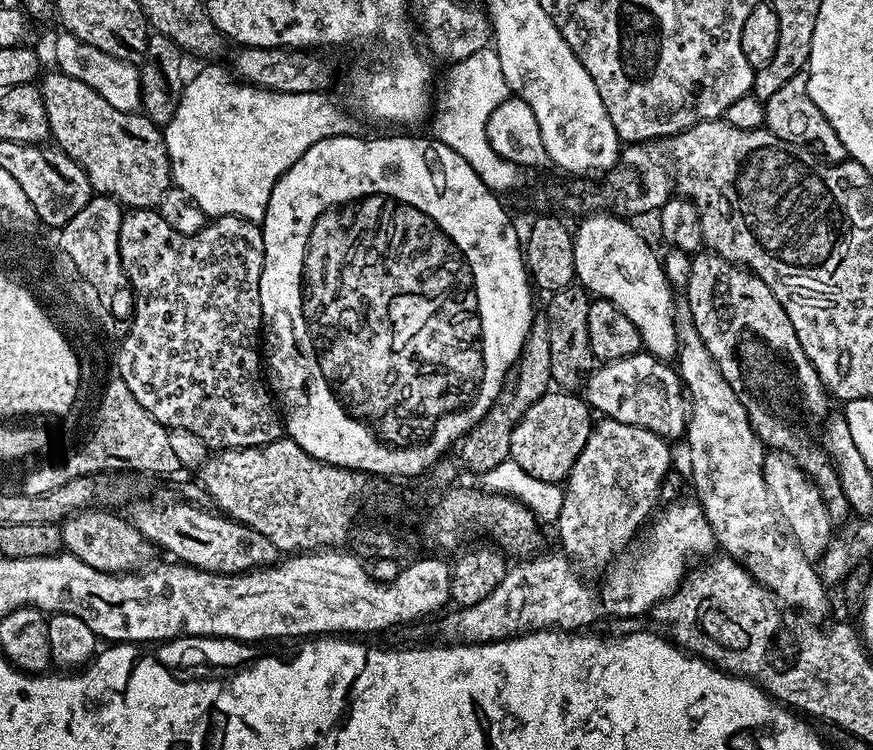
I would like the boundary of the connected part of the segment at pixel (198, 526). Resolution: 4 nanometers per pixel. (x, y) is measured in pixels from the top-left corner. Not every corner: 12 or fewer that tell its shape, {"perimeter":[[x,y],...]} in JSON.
{"perimeter":[[156,492],[130,513],[179,563],[239,574],[281,559],[258,530]]}

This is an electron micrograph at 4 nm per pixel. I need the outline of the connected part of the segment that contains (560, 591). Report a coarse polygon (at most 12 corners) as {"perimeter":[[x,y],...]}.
{"perimeter":[[696,498],[665,503],[603,569],[513,563],[439,639],[489,644],[647,613],[718,544]]}

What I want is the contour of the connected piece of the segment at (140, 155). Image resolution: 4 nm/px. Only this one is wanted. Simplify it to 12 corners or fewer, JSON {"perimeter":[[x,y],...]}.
{"perimeter":[[59,70],[38,87],[55,147],[93,193],[155,209],[163,131]]}

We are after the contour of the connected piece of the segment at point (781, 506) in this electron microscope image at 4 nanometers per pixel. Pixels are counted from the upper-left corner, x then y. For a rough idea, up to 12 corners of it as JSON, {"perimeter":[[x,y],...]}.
{"perimeter":[[764,457],[775,509],[809,558],[834,524],[816,485],[789,457]]}

